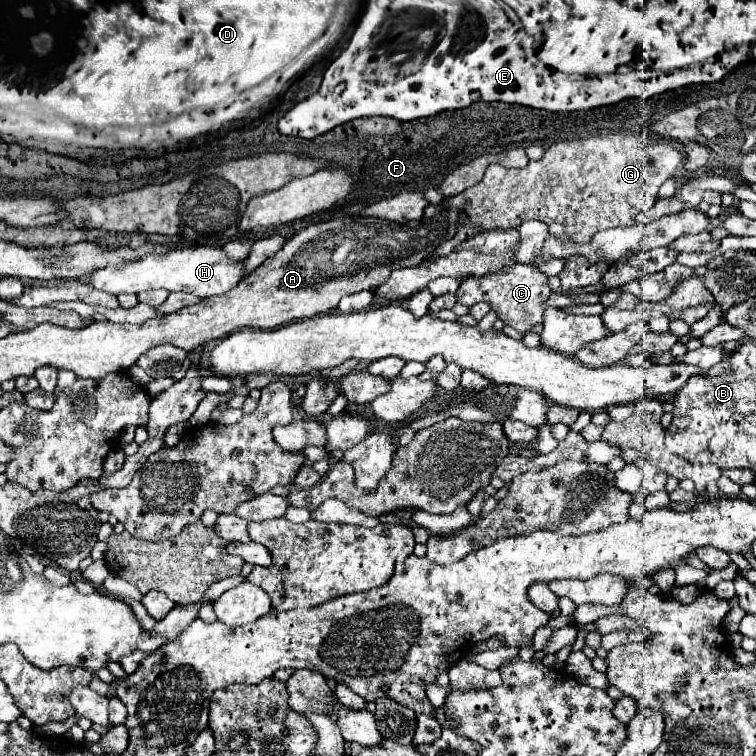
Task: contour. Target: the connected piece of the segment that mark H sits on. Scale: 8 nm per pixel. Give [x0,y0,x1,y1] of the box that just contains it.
[90,247,244,297]

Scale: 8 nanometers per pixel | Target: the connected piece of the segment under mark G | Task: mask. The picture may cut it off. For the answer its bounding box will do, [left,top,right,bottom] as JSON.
[432,133,682,257]

